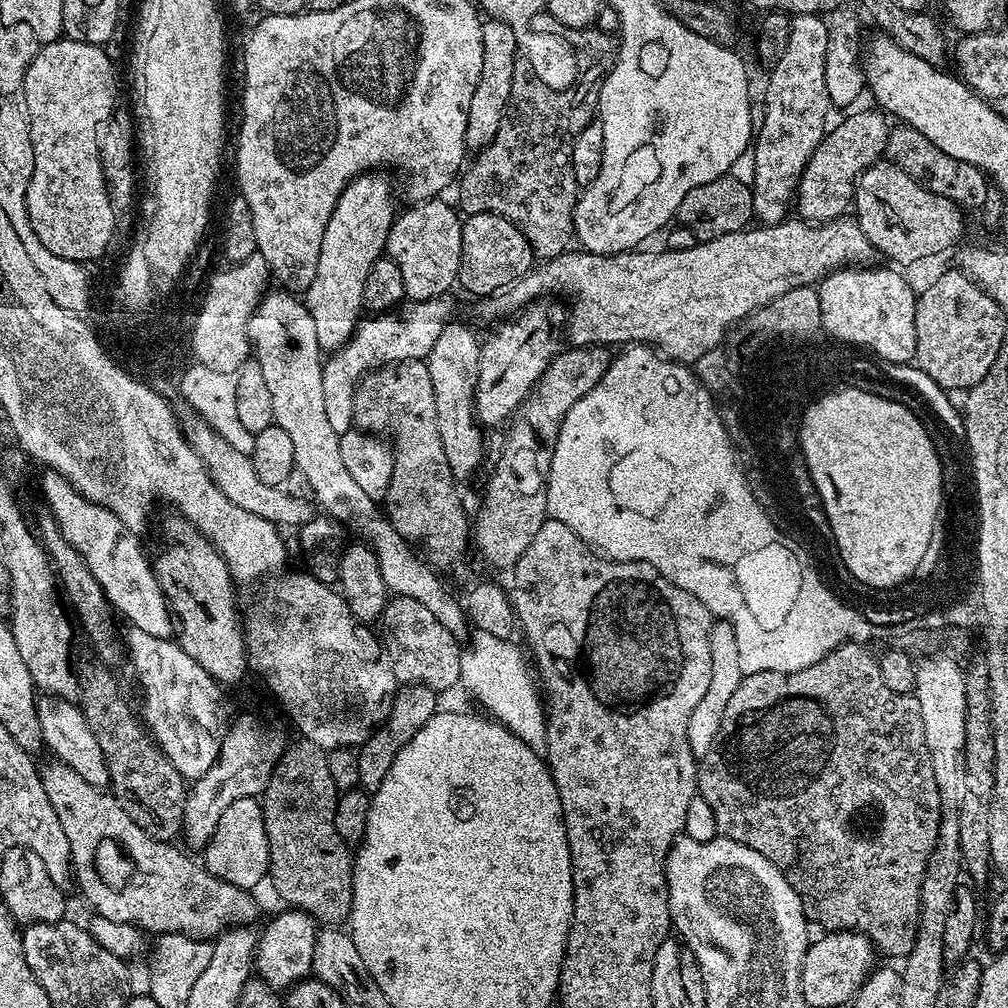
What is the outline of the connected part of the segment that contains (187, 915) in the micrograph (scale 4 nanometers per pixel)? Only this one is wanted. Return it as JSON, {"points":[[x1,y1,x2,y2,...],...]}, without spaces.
{"points":[[59,762,51,763,45,768,43,765,39,774,44,783,46,798,50,798,50,806,54,806,54,814,58,814,62,830,66,830,66,842,70,842,75,887,80,887,81,894,88,899,95,915,110,918,112,922,135,924,148,934,154,932,153,934,191,936,201,942,211,941,229,928,255,925,256,900,249,889,222,882,214,874,210,874,203,863,196,861,195,864,187,856,187,851,179,852,175,843,156,840,146,834,146,830,142,830,142,826,138,826,138,822,134,822,134,818,126,814,111,791,90,786,90,782,74,774,70,766]]}

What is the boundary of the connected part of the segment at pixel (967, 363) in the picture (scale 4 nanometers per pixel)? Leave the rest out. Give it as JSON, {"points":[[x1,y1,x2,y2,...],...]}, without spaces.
{"points":[[953,270,944,272,937,280,932,280,919,289,914,310,914,334,916,335,916,358,914,364,925,371,938,384,947,390,967,390,973,388,994,366,1000,347,1006,342,1004,336,1006,314,975,280,965,272]]}

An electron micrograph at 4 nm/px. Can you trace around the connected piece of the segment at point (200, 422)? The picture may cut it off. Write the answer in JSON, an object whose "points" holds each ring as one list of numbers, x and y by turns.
{"points":[[186,410,180,416,181,428,192,449,202,458,213,482,218,485,226,498,234,502,236,506,241,506,244,510,257,514,272,524,280,528,293,526,298,528,307,521,312,520,316,514,313,503,304,498,291,497,281,485,271,485,262,482,258,474,254,474,254,466,251,457,232,448,224,438,215,432,203,419,193,411]]}

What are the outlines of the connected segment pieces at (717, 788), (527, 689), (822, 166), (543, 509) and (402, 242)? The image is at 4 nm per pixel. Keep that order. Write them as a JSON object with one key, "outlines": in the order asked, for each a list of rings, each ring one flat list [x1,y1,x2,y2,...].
{"outlines":[[[845,642,839,644,835,650,826,653,821,660,814,662,814,666,806,666,797,672,759,672,758,674,744,675,740,679,738,690,734,690,734,695,730,697,730,702,726,706,726,714,722,718,722,726,714,746,699,761,696,770,696,786,698,795,706,798,710,802,710,810,714,810,714,818,718,822,718,833,725,840,733,840,742,846,750,846,750,850,758,850,770,862,774,862,784,871,784,876,794,886,794,890,800,895,800,901,804,903,804,914,811,923,820,923,825,930,833,932,858,931,867,936,872,941,877,953,888,956,900,956,906,958,916,941,918,926,920,925,920,899,922,898,922,882,928,869,928,863,932,857,932,852,938,842,940,833,940,795,938,794,938,778,934,778,934,766,930,766,930,750,926,746,926,729,922,726,922,706,918,706,918,698,915,694,894,693,886,686,885,679,882,678,880,661,874,655,871,656,860,642]],[[473,631,470,643,460,653,460,684,468,687,489,708,487,711,495,719,506,725,518,738,522,738,522,742,526,742,534,754,547,757,550,720,546,715,546,704,534,679,533,669,529,661,528,664,524,661,516,642,494,638,494,634]],[[864,108,861,112,849,111,849,116,841,124,836,124,833,128,831,125,824,141,816,147,814,154,810,154,810,162,806,162,800,185,796,187,794,208,795,211,800,211,797,212,799,219,814,225,829,224,831,220,839,220,853,207,857,180,869,166,885,155,888,146,889,117,883,111,872,108]],[[572,346,567,350,569,352,557,351,556,355,549,360,542,378,523,405,516,409,507,425,508,437,500,448,500,457,496,460,496,473,489,478,488,485,484,488,484,501,480,504,480,513,474,516,474,548,480,551,480,556,486,563,493,564,496,568,505,568,505,570,515,568,518,558,526,554,526,546,534,542,538,530,542,530,544,521,549,519,546,502,548,475,552,461,552,445,558,438,560,423,564,421,566,414,570,414,574,402,586,398,586,394,590,394,590,390,594,390,594,386,602,382,610,363,609,349,604,346,586,348]],[[444,198,421,200,399,213,384,247,386,255,398,262,408,300,441,299,457,283,462,262,462,216]]]}

